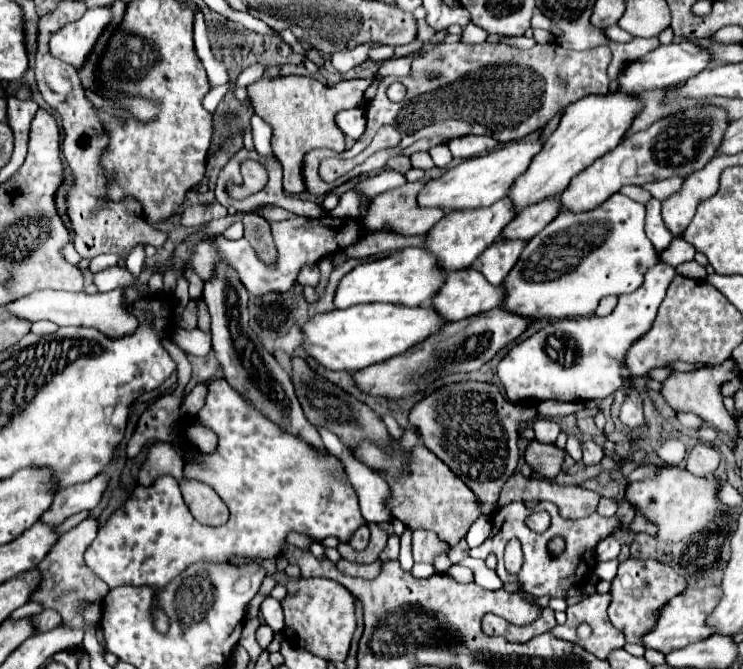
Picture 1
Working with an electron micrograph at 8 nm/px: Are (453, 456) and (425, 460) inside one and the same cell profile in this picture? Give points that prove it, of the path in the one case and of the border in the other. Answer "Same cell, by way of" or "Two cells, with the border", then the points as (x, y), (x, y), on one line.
Two cells, with the border (423, 445), (436, 454), (442, 462), (445, 462), (450, 467), (450, 470), (470, 490), (474, 491), (481, 515)

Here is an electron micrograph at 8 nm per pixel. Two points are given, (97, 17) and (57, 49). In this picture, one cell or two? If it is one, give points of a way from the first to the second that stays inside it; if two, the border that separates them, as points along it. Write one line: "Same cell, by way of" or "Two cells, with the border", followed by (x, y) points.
Same cell, by way of (77, 36)

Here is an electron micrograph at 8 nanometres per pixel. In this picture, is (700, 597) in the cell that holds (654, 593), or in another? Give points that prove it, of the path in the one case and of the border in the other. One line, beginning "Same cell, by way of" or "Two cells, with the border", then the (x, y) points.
Two cells, with the border (643, 645), (642, 638), (645, 636), (645, 633), (655, 628), (661, 609), (672, 598), (680, 596), (689, 587)

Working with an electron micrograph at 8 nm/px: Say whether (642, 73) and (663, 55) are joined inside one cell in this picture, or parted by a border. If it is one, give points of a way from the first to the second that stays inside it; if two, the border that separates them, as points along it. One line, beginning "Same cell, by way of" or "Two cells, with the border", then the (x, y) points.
Same cell, by way of (651, 71)

